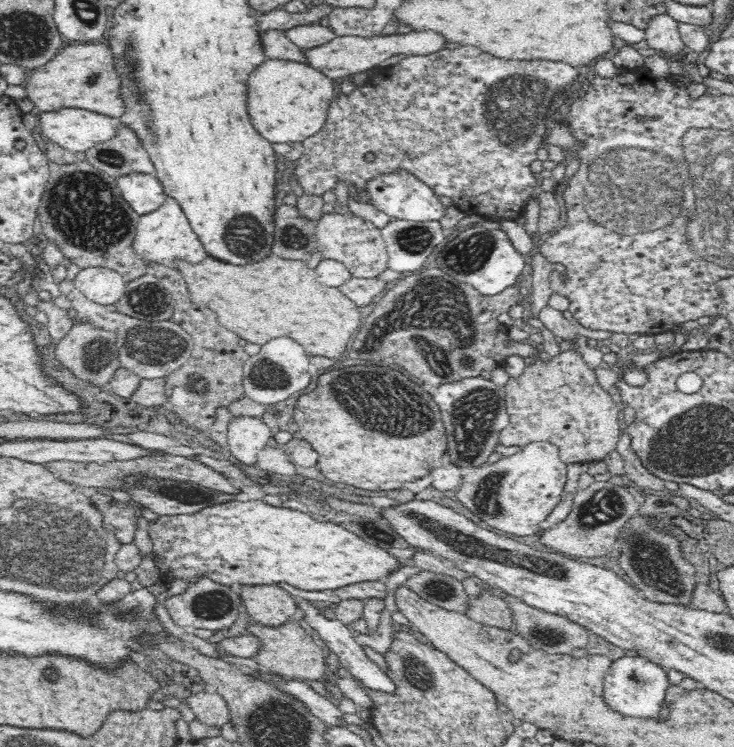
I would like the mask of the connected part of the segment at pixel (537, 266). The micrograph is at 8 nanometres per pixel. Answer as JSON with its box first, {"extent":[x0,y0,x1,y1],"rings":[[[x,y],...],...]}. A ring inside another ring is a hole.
{"extent":[531,252,554,317],"rings":[[[536,252],[532,257],[532,282],[531,282],[531,315],[538,317],[540,310],[544,306],[549,306],[552,287],[550,287],[550,272],[554,271],[553,264],[540,252]]]}

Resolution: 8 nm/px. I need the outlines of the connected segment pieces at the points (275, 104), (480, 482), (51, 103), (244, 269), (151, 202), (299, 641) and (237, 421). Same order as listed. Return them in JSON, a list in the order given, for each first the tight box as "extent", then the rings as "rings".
[{"extent":[248,59,334,142],"rings":[[[267,59],[248,80],[248,112],[254,128],[270,142],[303,142],[318,133],[334,100],[334,80],[306,63]]]},{"extent":[458,441,567,536],"rings":[[[536,441],[523,446],[516,454],[507,454],[497,462],[473,468],[463,475],[458,500],[470,508],[488,526],[516,536],[538,536],[539,524],[548,518],[560,502],[566,484],[567,466],[560,459],[554,443]]]},{"extent":[22,44,124,118],"rings":[[[74,44],[66,47],[53,60],[45,66],[34,69],[32,76],[25,80],[22,86],[26,89],[27,98],[35,106],[37,114],[52,113],[61,109],[90,110],[98,114],[104,114],[110,118],[121,118],[124,115],[124,102],[120,98],[120,80],[114,70],[114,58],[104,44]]]},{"extent":[174,256,363,361],"rings":[[[268,256],[264,262],[254,262],[248,266],[230,266],[214,258],[206,258],[200,264],[188,264],[178,260],[174,264],[180,268],[179,271],[184,274],[184,278],[190,280],[188,282],[190,299],[214,311],[219,325],[240,336],[244,343],[263,345],[272,338],[288,336],[302,345],[308,356],[325,356],[338,361],[363,324],[360,308],[338,287],[326,288],[318,284],[314,268],[310,268],[304,261]]]},{"extent":[116,172,168,216],"rings":[[[132,172],[117,177],[116,180],[122,197],[140,216],[158,210],[168,198],[155,175]]]},{"extent":[246,619,328,681],"rings":[[[291,619],[278,627],[250,623],[246,629],[262,641],[262,648],[258,648],[258,652],[252,657],[260,668],[281,675],[286,680],[300,678],[300,680],[321,681],[326,677],[328,673],[326,648],[316,637],[307,635],[298,622]]]},{"extent":[227,416,272,466],"rings":[[[236,416],[228,424],[227,449],[244,466],[254,466],[258,462],[258,452],[264,450],[272,434],[261,418]]]}]

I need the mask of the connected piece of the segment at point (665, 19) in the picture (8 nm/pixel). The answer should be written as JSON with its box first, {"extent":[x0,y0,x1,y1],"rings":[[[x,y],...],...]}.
{"extent":[645,14,685,55],"rings":[[[656,14],[650,18],[645,31],[645,40],[650,49],[664,54],[676,55],[685,44],[678,32],[678,21],[668,14]]]}

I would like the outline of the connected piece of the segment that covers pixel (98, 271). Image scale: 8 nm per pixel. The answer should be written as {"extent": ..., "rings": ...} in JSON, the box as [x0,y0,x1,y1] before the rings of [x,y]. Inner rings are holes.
{"extent":[73,267,127,306],"rings":[[[106,267],[80,269],[73,284],[76,292],[104,306],[116,304],[126,292],[127,286],[119,272]]]}

